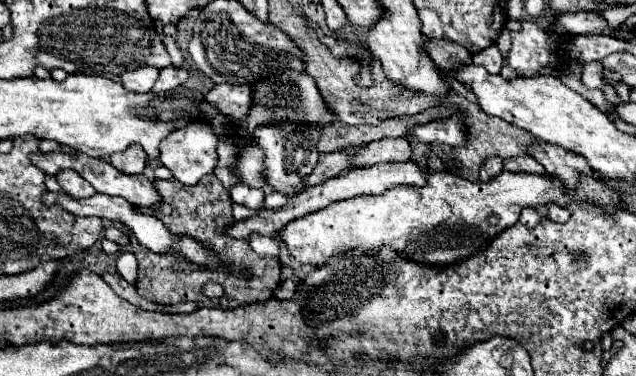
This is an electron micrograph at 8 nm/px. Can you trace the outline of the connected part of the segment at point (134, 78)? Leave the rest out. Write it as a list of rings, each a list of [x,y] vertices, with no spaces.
[[[140,67],[140,69],[134,69],[134,71],[120,75],[120,81],[128,91],[148,93],[148,91],[152,91],[158,75],[160,75],[158,67]]]

